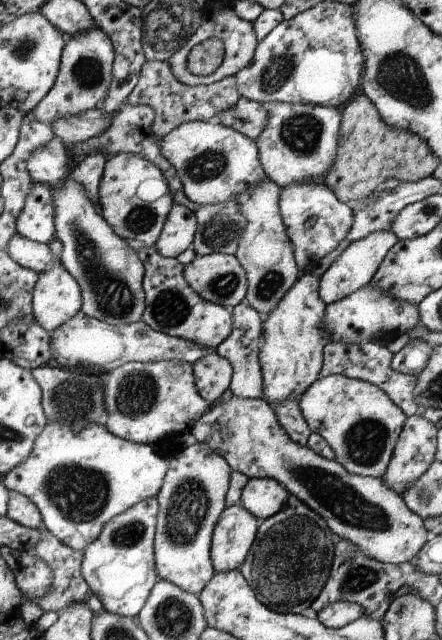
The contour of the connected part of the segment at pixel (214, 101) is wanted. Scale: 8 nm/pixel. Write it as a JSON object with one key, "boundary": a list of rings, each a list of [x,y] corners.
{"boundary":[[[147,61],[137,86],[129,95],[129,104],[147,105],[156,112],[153,122],[155,136],[163,138],[178,126],[195,121],[217,121],[219,114],[233,108],[240,99],[237,76],[233,75],[212,85],[191,86],[176,78],[169,62]]]}

